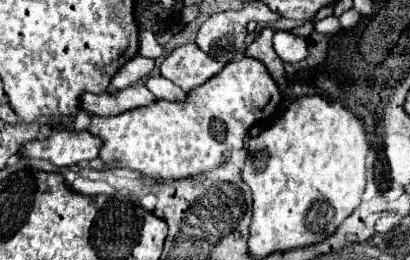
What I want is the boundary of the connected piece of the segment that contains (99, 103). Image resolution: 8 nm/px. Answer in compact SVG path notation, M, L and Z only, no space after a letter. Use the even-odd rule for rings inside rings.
M136 83L136 85L130 85L130 87L116 91L116 93L110 93L110 91L100 93L100 95L86 93L82 97L82 109L86 109L92 115L110 117L110 115L118 115L118 113L130 111L136 107L150 105L154 101L158 101L158 99L146 89L146 85Z

